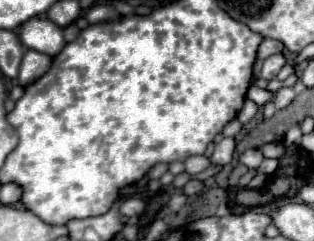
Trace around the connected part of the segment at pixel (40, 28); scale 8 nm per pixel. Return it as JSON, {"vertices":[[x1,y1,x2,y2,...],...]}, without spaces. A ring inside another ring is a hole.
{"vertices":[[30,18,20,28,20,40,26,48,32,48,36,52,56,56,64,48,64,36,62,28,50,22,48,18]]}

